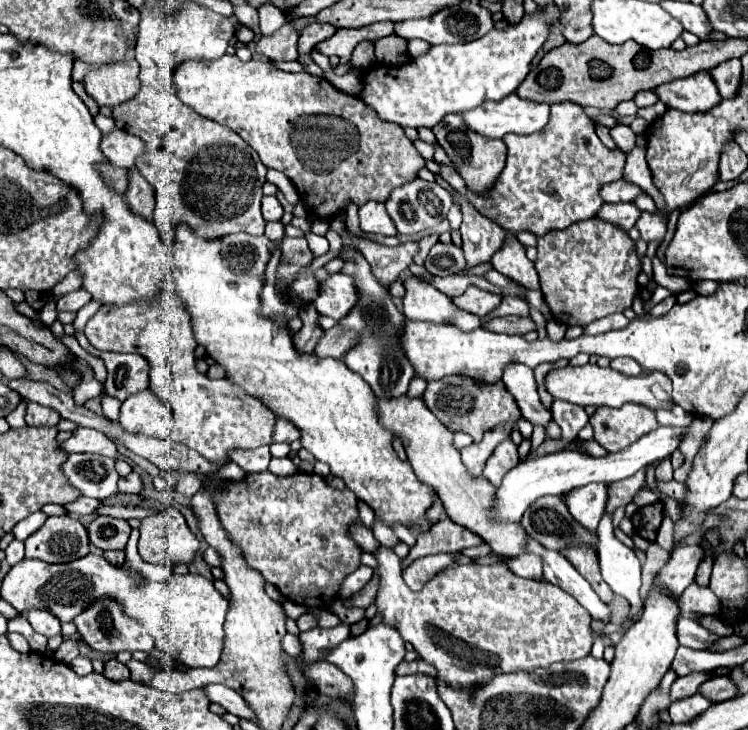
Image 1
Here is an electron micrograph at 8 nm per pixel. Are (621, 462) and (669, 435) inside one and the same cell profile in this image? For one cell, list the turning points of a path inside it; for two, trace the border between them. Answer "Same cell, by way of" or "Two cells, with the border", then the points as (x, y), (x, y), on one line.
Same cell, by way of (642, 459)

